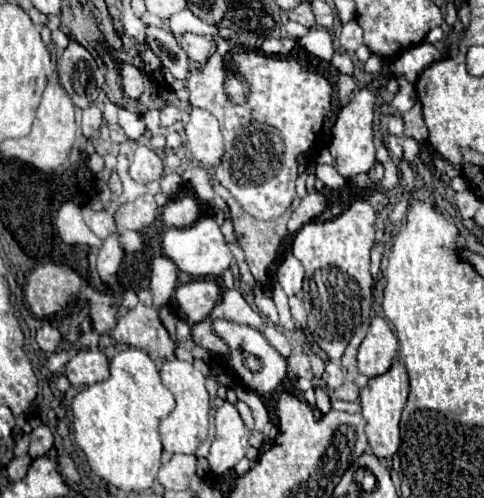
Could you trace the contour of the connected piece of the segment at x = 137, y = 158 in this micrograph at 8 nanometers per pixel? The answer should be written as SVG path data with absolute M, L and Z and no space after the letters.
M140 145L130 163L130 177L138 183L150 183L162 177L162 159L154 149Z

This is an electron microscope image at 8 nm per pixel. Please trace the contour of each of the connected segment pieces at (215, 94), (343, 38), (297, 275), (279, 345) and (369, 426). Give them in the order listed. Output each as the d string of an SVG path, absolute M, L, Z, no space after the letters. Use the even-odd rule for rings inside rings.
M234 51L230 61L214 53L188 77L190 105L216 115L222 125L226 155L216 167L216 179L256 219L276 219L286 213L296 193L296 157L307 152L332 105L332 85L294 59L278 59L254 51ZM228 71L234 71L250 91L244 105L236 105L224 91Z
M356 21L346 23L346 25L342 27L342 33L340 33L338 41L340 41L342 49L352 55L352 53L362 45L362 29L360 29L360 25L358 25Z
M288 255L288 257L282 261L282 265L278 267L276 277L278 277L278 281L280 281L284 293L286 293L288 297L292 297L292 295L300 293L300 289L302 289L304 267L300 265L300 261L296 261L294 255Z
M268 323L268 325L266 325L264 337L268 339L268 343L270 343L282 357L288 357L288 355L290 355L290 341L288 341L288 337L286 337L274 323Z
M394 361L392 367L368 381L368 385L360 391L360 403L362 403L362 417L366 419L366 435L370 449L376 457L380 459L392 459L392 455L400 447L400 433L398 433L398 423L400 423L400 413L406 405L408 399L408 373L402 361Z

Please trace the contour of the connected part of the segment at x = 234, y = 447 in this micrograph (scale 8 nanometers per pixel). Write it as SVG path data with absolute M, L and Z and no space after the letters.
M224 401L216 411L216 435L210 445L208 463L214 473L232 469L248 451L248 429L242 423L235 405Z

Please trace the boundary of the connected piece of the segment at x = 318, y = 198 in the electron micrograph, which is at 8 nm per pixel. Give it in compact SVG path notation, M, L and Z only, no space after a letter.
M312 191L308 193L302 203L298 205L298 209L292 213L290 221L288 221L288 231L296 233L304 223L312 221L314 217L318 217L326 207L326 197L320 191Z

